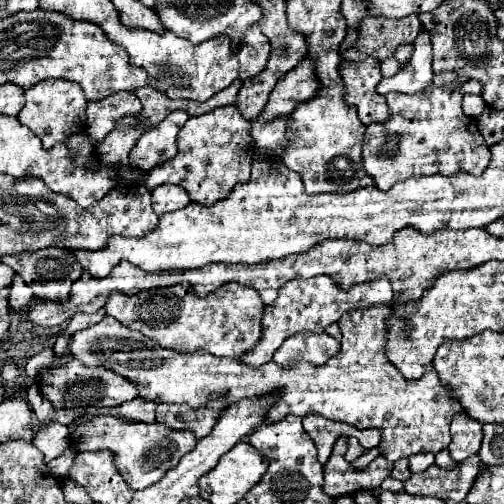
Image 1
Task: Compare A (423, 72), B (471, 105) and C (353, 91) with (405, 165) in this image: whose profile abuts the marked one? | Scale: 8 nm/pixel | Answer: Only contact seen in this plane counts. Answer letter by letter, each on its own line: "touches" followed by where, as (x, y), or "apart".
A: touches (409, 93)
B: touches (463, 110)
C: touches (388, 113)

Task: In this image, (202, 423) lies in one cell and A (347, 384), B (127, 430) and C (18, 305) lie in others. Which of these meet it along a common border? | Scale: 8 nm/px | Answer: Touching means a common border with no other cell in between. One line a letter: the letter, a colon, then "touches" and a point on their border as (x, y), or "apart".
A: touches (195, 407)
B: touches (177, 429)
C: apart

